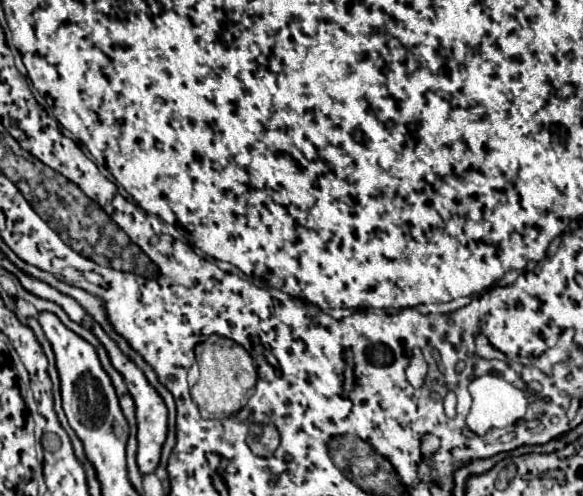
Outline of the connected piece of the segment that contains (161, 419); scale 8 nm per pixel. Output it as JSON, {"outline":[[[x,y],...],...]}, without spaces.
{"outline":[[[91,329],[91,331],[93,331],[93,333],[97,335],[97,339],[105,345],[113,367],[123,375],[125,385],[127,385],[127,389],[129,389],[133,401],[135,401],[135,407],[137,407],[137,427],[139,427],[139,431],[137,431],[137,441],[139,441],[137,465],[139,465],[141,473],[145,473],[145,475],[147,475],[147,473],[153,473],[155,467],[157,467],[157,463],[159,463],[159,457],[161,457],[163,441],[165,441],[165,437],[167,437],[167,407],[165,407],[161,395],[155,391],[155,387],[147,381],[145,373],[119,349],[119,345],[117,345],[103,329]]]}

